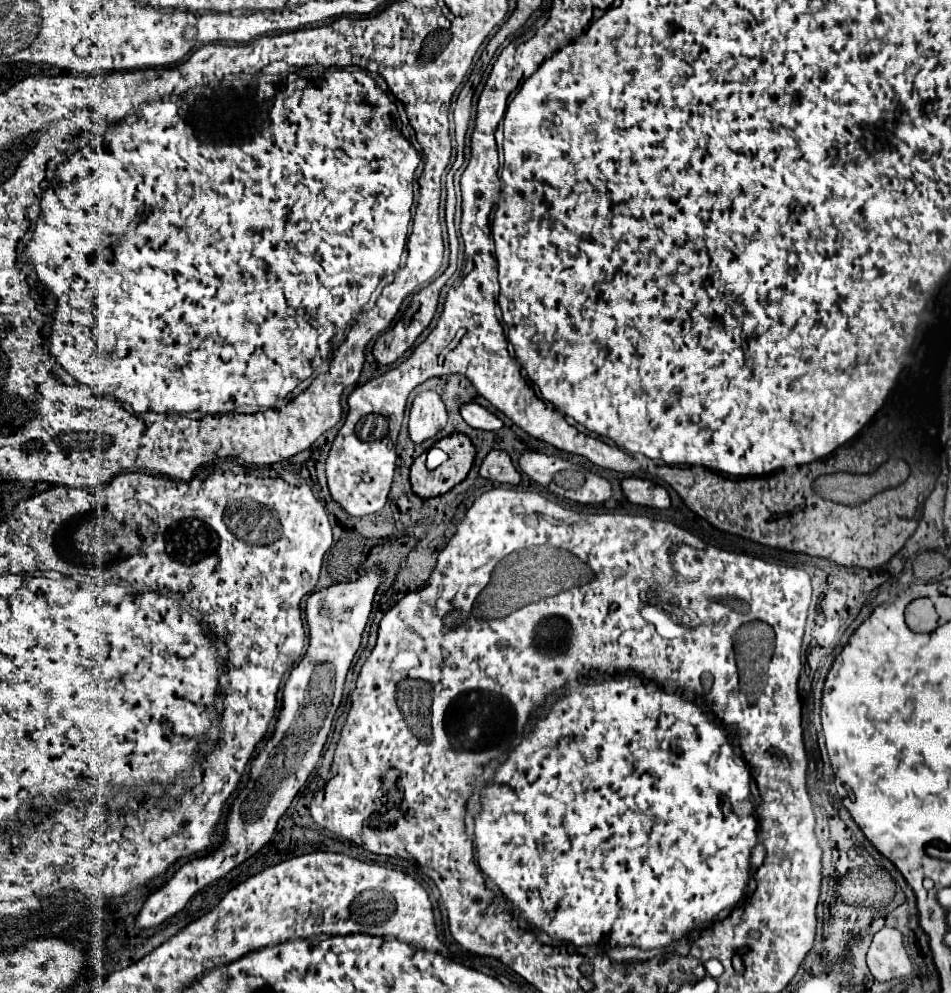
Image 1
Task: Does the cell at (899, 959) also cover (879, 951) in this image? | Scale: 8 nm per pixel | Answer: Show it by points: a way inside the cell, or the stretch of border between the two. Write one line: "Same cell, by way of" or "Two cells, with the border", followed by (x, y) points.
Same cell, by way of (888, 961)

